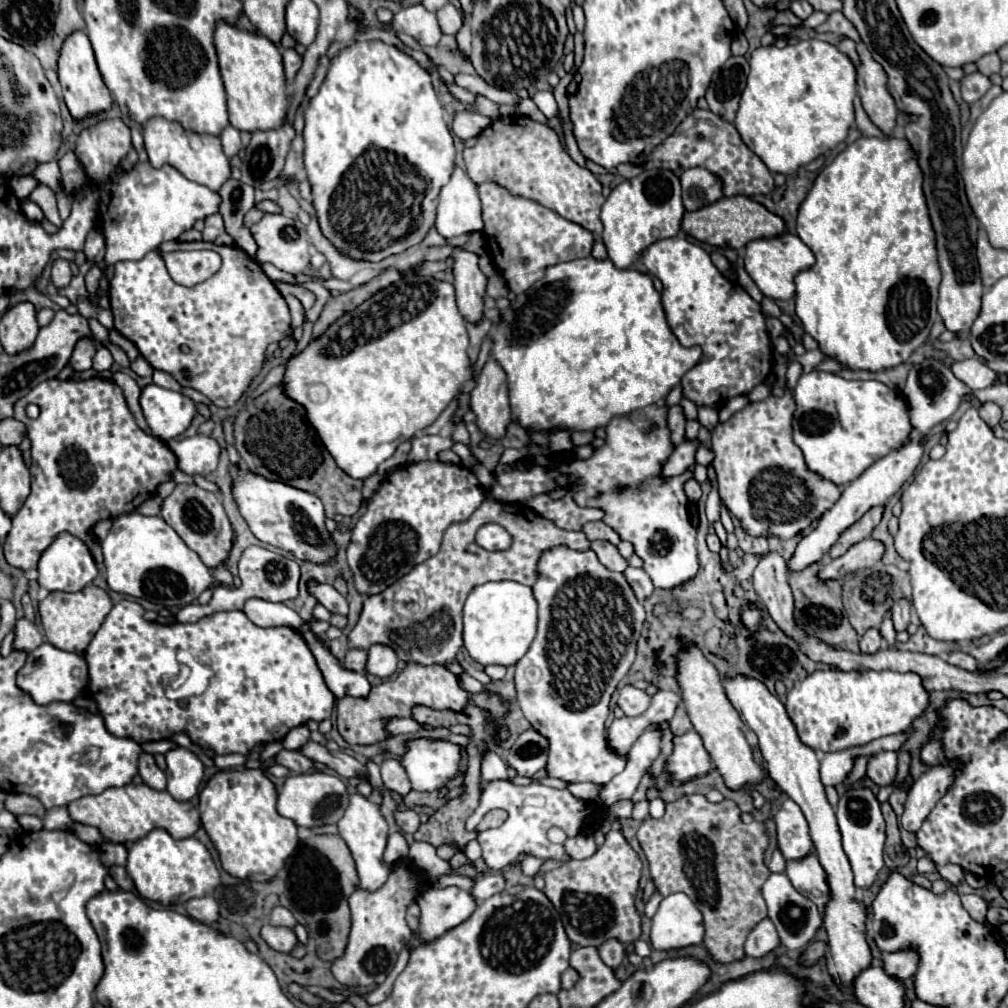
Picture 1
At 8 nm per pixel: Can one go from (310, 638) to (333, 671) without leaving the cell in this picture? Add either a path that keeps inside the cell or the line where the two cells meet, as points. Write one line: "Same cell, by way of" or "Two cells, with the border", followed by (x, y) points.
Same cell, by way of (322, 655)

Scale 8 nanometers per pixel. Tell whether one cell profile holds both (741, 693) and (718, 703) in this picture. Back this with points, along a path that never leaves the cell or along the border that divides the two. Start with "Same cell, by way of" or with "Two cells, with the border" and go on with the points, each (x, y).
Two cells, with the border (722, 677), (722, 685), (724, 685), (727, 698), (731, 701), (733, 708), (737, 710), (741, 720), (757, 735), (758, 745), (764, 758), (765, 770)

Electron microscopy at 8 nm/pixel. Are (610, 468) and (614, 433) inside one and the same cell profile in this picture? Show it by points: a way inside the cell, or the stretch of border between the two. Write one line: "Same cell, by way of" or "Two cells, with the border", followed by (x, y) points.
Same cell, by way of (614, 463)

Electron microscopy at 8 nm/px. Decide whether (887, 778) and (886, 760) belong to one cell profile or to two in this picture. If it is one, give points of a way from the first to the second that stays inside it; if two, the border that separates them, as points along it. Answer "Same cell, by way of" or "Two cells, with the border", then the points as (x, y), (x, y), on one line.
Same cell, by way of (890, 769)

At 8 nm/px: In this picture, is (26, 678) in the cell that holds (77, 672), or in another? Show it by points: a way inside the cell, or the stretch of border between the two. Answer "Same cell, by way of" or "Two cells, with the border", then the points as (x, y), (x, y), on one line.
Same cell, by way of (79, 672), (79, 663)

